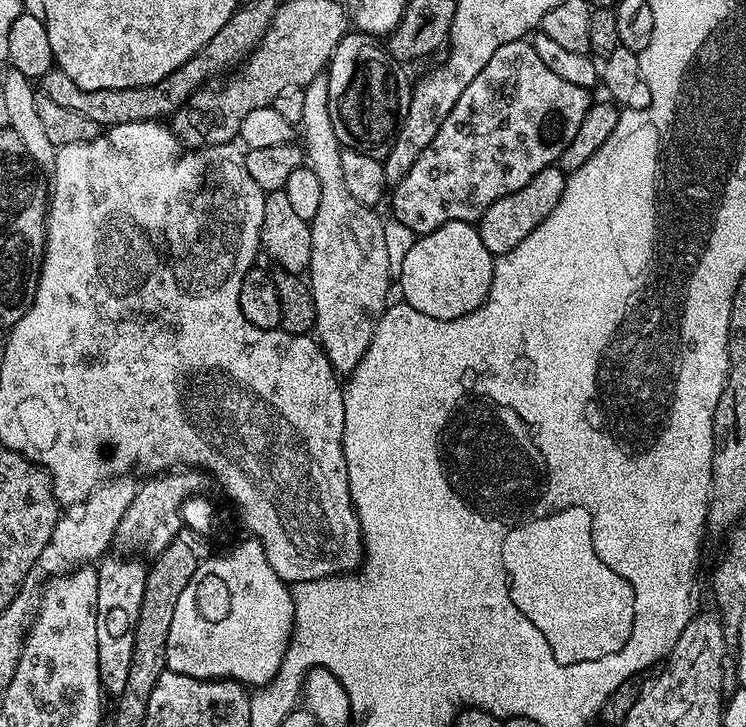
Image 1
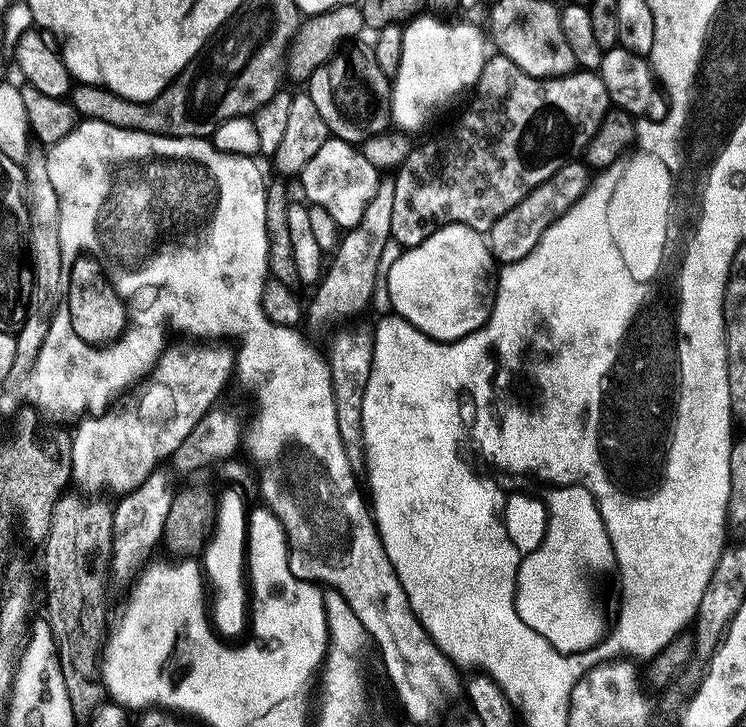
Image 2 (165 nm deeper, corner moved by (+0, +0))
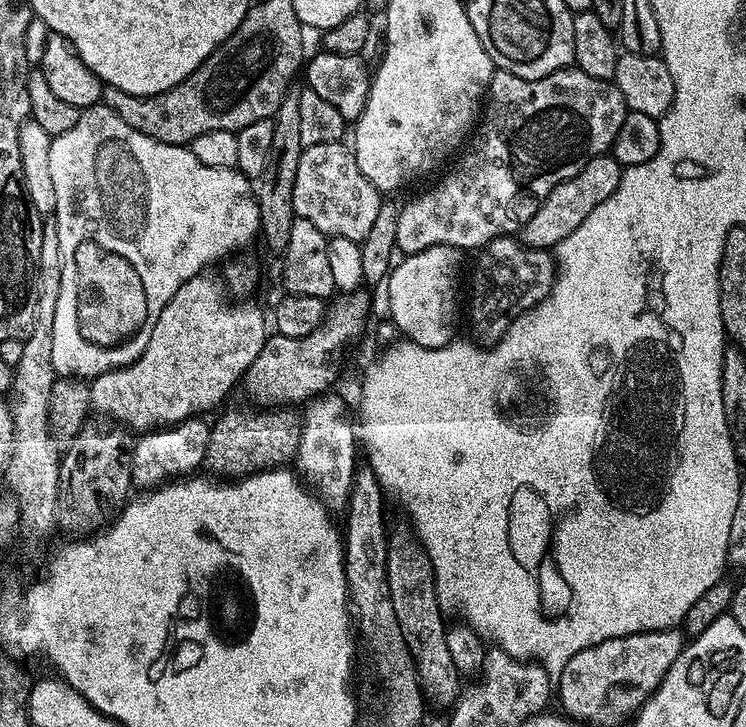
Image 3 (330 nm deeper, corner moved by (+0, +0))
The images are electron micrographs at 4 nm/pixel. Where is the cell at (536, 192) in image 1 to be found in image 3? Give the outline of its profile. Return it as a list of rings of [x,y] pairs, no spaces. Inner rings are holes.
[[[610,154],[596,156],[574,178],[554,186],[545,200],[540,201],[538,210],[530,222],[526,222],[522,229],[522,239],[530,248],[543,248],[545,250],[555,249],[556,245],[561,244],[614,190],[618,190],[618,182],[622,178],[624,168]]]

